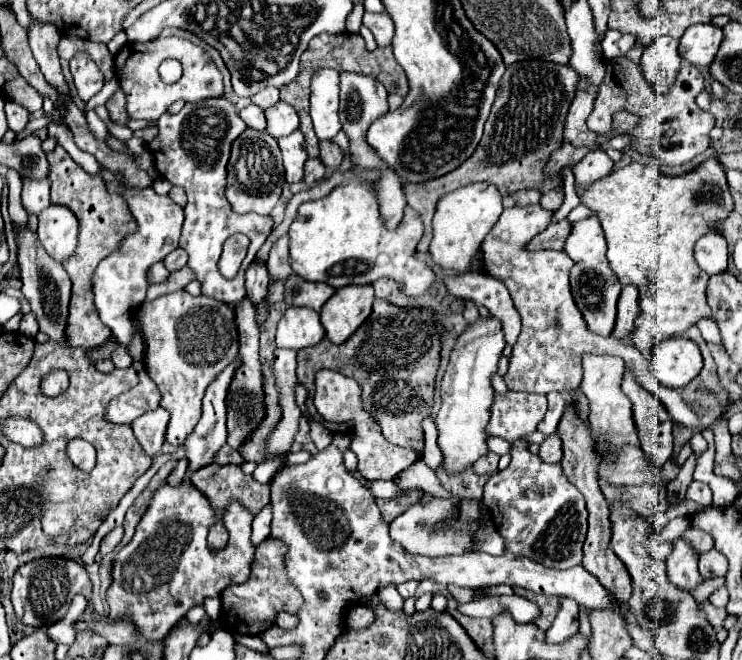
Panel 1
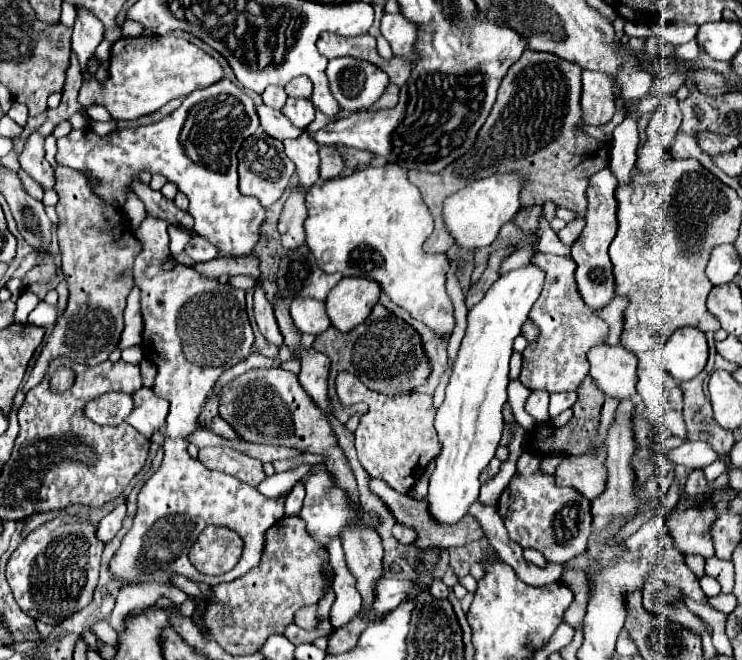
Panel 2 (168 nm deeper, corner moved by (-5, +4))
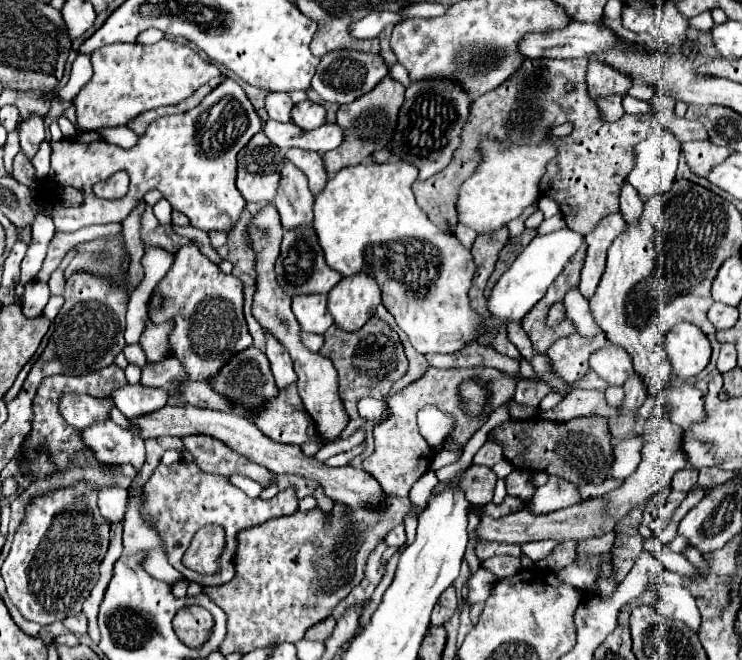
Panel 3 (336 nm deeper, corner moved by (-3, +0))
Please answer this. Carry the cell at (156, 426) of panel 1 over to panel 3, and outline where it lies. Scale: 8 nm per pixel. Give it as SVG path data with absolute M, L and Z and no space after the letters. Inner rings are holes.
M126 384L114 390L112 400L122 410L126 418L148 414L152 410L160 410L168 402L168 394L164 388L146 388L142 384Z

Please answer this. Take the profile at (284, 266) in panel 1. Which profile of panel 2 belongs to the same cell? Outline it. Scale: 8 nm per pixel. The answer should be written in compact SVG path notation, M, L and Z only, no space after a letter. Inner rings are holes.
M298 186L298 192L292 192L284 204L284 210L278 220L278 232L282 234L284 250L296 250L296 246L304 244L304 220L306 220L306 206L304 206L306 190Z

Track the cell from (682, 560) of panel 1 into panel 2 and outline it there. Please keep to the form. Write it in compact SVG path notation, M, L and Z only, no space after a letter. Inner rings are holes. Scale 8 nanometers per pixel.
M688 508L682 512L670 512L666 516L666 528L674 546L680 554L700 554L704 558L714 556L714 546L710 538L710 526L716 514L714 508Z

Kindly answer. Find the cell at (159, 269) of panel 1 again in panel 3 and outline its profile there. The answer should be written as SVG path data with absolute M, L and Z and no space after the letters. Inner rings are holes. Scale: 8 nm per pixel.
M162 198L158 204L154 204L154 214L162 224L170 224L170 214L172 214L172 206Z

